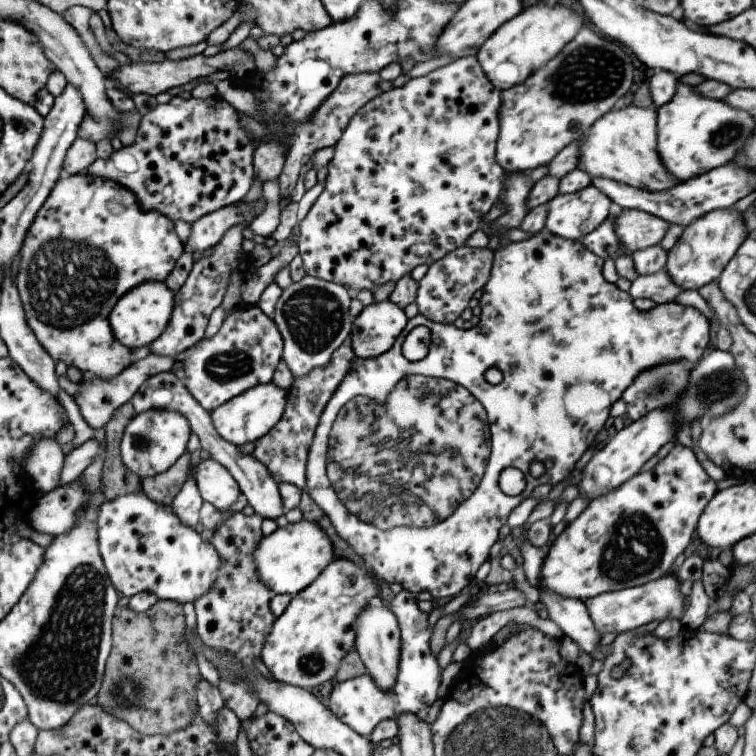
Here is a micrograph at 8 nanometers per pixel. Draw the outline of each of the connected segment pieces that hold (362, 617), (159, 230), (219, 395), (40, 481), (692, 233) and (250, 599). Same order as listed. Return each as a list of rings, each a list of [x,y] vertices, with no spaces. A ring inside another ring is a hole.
[[[372,598],[370,606],[358,614],[356,628],[355,649],[360,655],[360,660],[365,664],[367,673],[374,678],[376,686],[384,692],[392,690],[398,674],[398,663],[400,662],[400,650],[402,650],[402,640],[400,626],[396,615],[382,604],[381,598]]]
[[[86,172],[64,175],[56,181],[46,202],[38,209],[21,246],[15,284],[23,302],[26,322],[52,360],[78,368],[84,383],[94,378],[116,378],[132,364],[132,351],[114,338],[108,320],[112,308],[140,283],[165,282],[185,251],[185,243],[176,234],[170,218],[158,211],[146,210],[130,189]],[[102,260],[110,266],[102,266]]]
[[[242,305],[236,312],[226,316],[222,326],[212,338],[203,338],[195,344],[192,354],[179,364],[178,372],[194,400],[207,410],[212,412],[231,398],[254,388],[254,386],[273,382],[273,374],[278,362],[283,360],[283,340],[276,323],[262,312],[258,305]]]
[[[42,438],[32,446],[24,470],[44,495],[60,484],[64,456],[55,438]]]
[[[733,207],[712,210],[684,227],[676,246],[668,251],[668,260],[664,268],[678,286],[686,290],[698,290],[719,278],[726,264],[748,238],[742,213]]]
[[[234,513],[213,532],[210,544],[221,559],[218,578],[210,586],[210,592],[193,602],[197,616],[195,631],[202,644],[218,652],[230,652],[239,661],[251,665],[255,658],[262,662],[262,648],[266,646],[266,638],[277,619],[269,606],[276,594],[260,581],[252,558],[264,538],[262,520],[256,513],[251,516]]]

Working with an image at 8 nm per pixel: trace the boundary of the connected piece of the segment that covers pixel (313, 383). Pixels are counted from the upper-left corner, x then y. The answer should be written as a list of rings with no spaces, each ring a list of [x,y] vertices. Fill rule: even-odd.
[[[348,337],[332,353],[332,358],[326,366],[312,368],[310,374],[293,380],[288,404],[280,422],[268,434],[254,442],[255,448],[251,455],[266,465],[276,484],[290,483],[301,490],[306,487],[305,466],[320,415],[330,398],[334,396],[334,392],[338,390],[338,386],[342,384],[344,376],[350,372],[352,362],[356,360],[350,344],[350,337]]]

